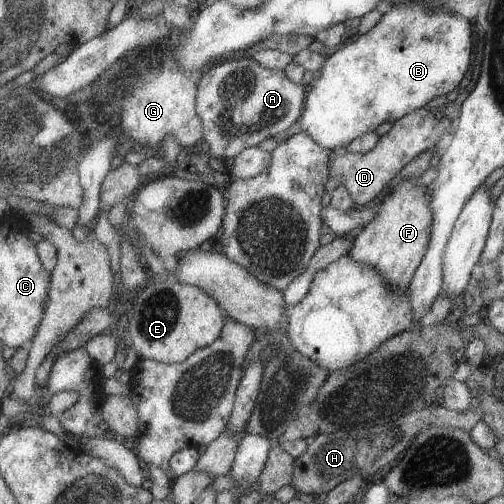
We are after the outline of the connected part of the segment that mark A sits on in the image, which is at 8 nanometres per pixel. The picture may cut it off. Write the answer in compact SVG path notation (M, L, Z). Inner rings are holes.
M250 56L209 65L204 69L195 97L207 154L231 162L239 152L286 131L303 110L306 88L293 83L281 70L269 70Z

